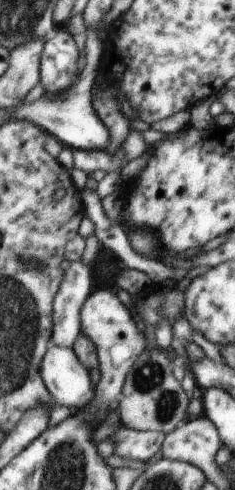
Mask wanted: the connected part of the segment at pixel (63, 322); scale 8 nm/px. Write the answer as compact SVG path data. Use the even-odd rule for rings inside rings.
M84 261L70 262L61 291L53 304L53 335L51 345L73 349L81 333L81 309L92 293L93 267Z

